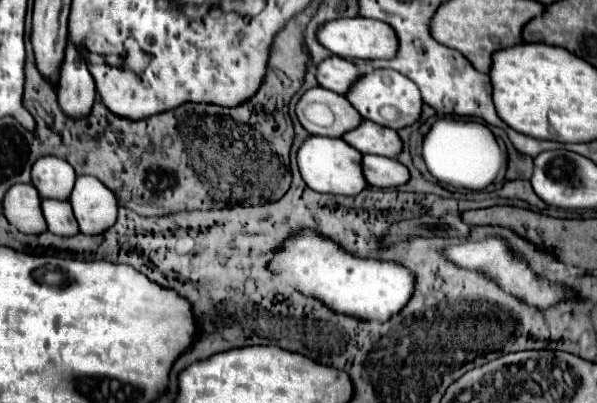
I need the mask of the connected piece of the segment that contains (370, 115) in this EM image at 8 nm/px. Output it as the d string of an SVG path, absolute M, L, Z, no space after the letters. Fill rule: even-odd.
M374 69L366 75L360 75L354 83L354 89L350 89L346 93L346 99L354 105L354 109L364 119L376 121L376 123L392 127L392 129L400 129L400 127L416 123L420 117L420 111L422 111L420 91L408 77L404 77L402 73L398 73L394 69ZM388 119L392 121L388 121Z

